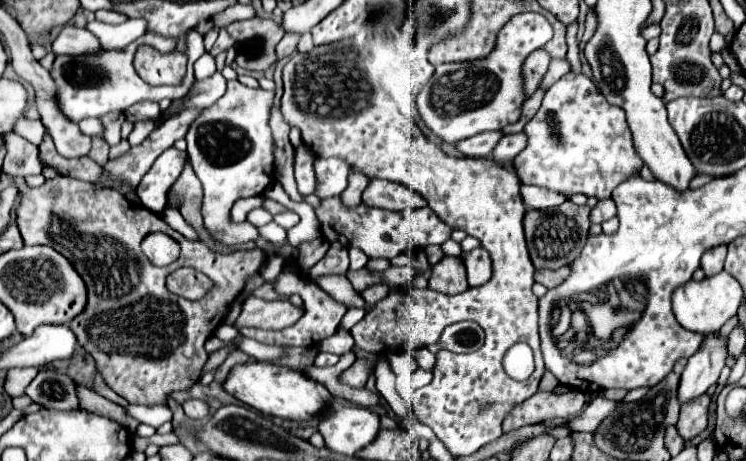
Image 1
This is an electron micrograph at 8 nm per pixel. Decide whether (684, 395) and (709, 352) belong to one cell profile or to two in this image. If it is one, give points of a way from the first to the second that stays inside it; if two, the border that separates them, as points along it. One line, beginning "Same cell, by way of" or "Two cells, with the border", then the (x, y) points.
Same cell, by way of (705, 355)

